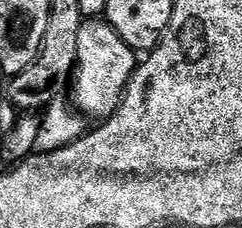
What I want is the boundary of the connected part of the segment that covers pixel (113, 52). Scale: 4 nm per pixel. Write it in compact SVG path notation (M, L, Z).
M86 20L80 28L80 40L76 43L76 64L72 79L72 105L79 114L87 119L105 120L111 118L122 102L122 95L126 92L126 85L135 72L136 52L105 20Z

